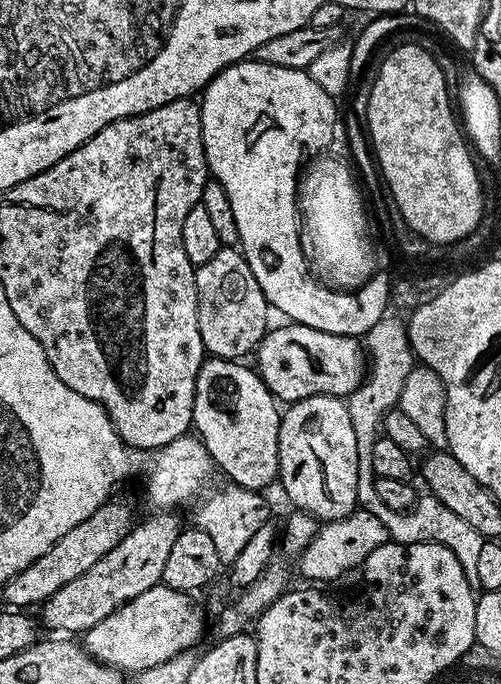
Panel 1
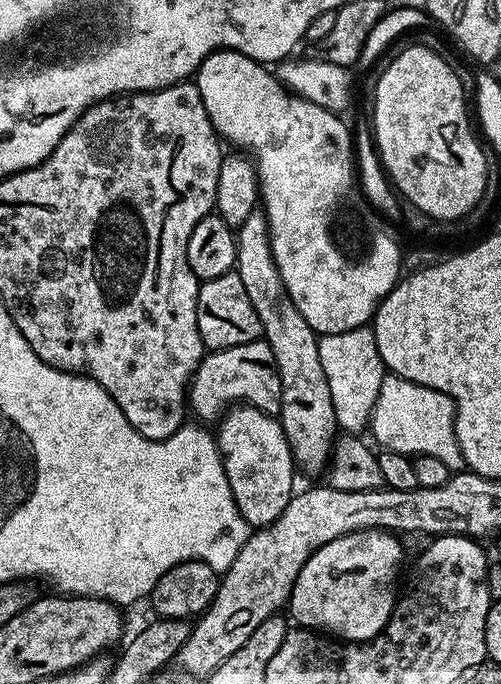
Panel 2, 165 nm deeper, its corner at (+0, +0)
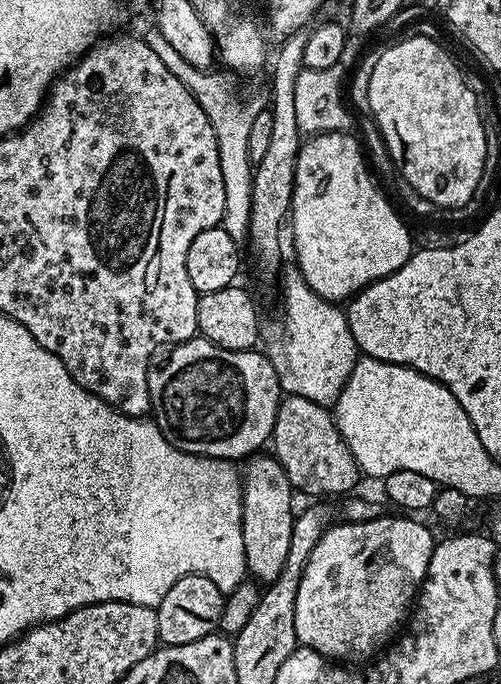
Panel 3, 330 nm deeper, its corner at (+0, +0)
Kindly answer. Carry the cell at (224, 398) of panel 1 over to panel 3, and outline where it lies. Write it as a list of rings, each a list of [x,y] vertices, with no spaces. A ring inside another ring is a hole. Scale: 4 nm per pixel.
[[[253,454],[247,457],[243,465],[245,468],[242,468],[242,538],[247,575],[253,581],[267,586],[276,581],[278,574],[282,574],[282,566],[286,566],[286,554],[290,554],[294,489],[290,478],[286,478],[286,470],[282,470],[275,455],[264,455]]]

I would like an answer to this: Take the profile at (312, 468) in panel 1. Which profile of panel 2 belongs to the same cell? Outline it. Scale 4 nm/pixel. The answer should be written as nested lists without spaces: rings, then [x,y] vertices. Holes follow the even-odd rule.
[[[255,210],[242,222],[236,232],[236,266],[242,278],[242,287],[250,297],[250,306],[258,314],[262,338],[274,354],[280,375],[280,411],[278,419],[284,427],[288,444],[292,448],[295,467],[304,472],[323,473],[327,469],[333,447],[338,439],[334,402],[330,399],[330,386],[326,386],[326,373],[322,371],[322,358],[318,358],[318,334],[298,314],[298,306],[290,298],[278,274],[274,254],[268,237],[268,220],[263,211]]]

